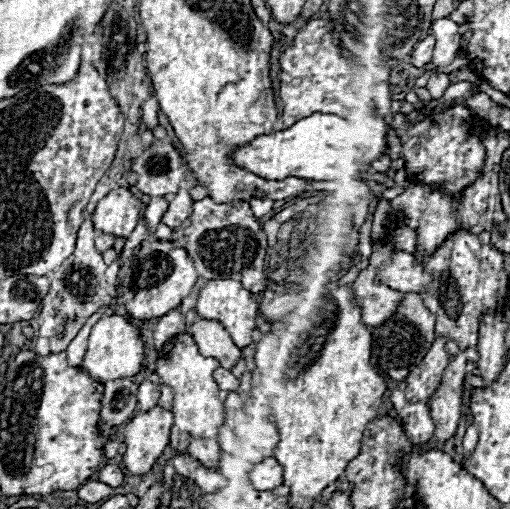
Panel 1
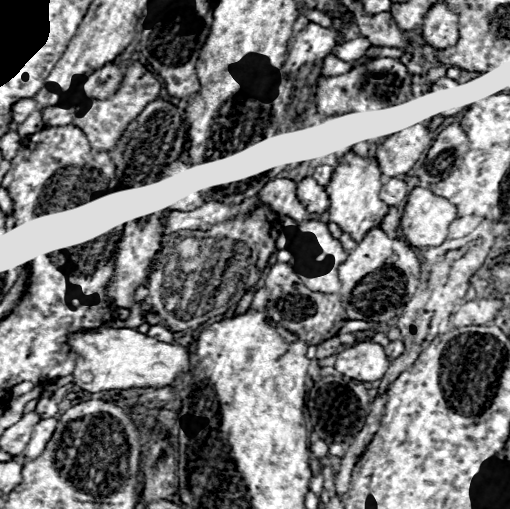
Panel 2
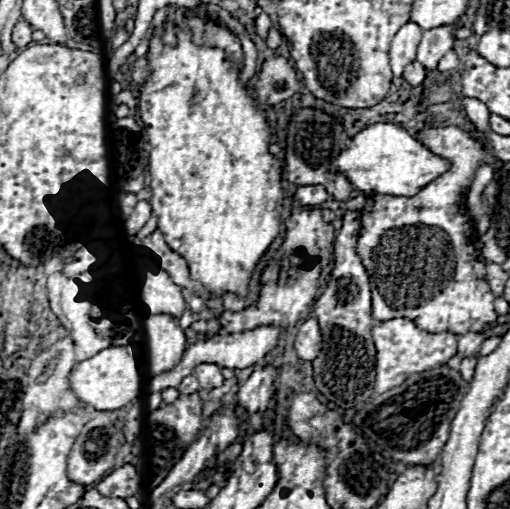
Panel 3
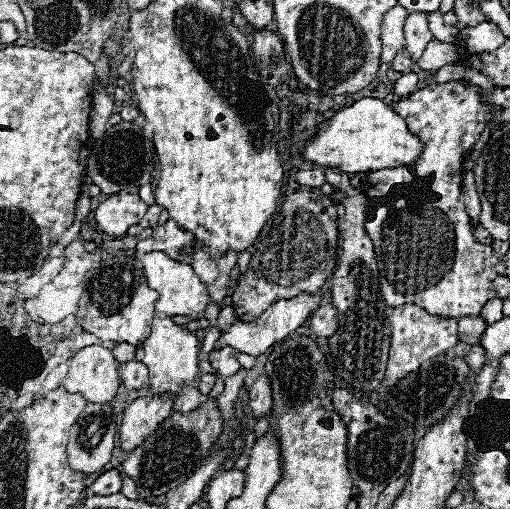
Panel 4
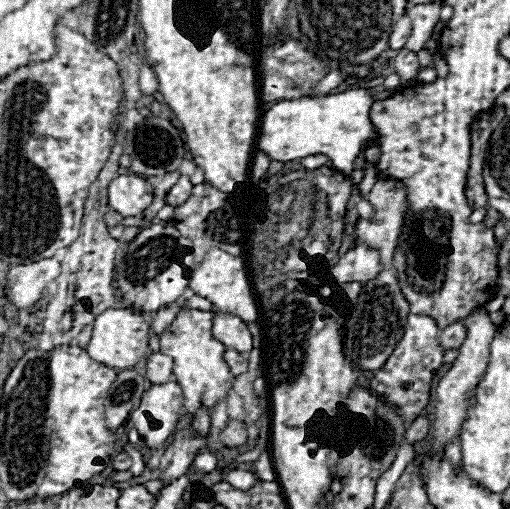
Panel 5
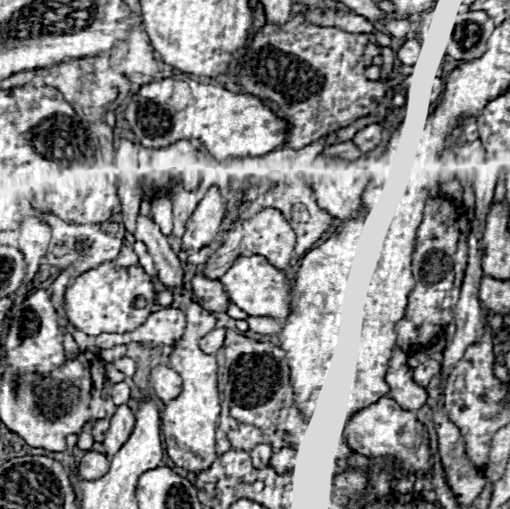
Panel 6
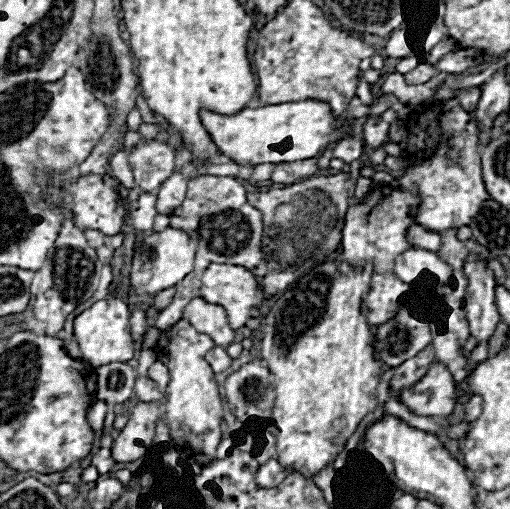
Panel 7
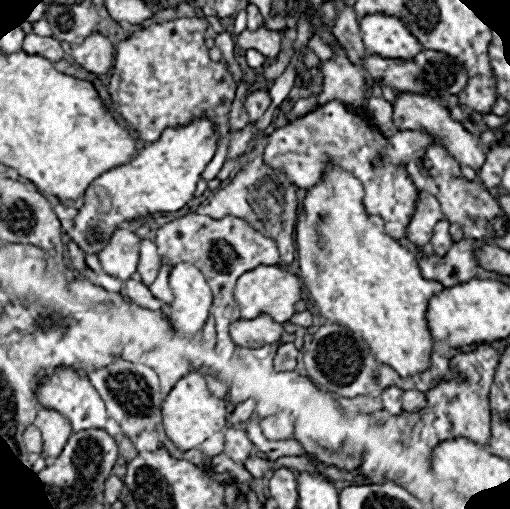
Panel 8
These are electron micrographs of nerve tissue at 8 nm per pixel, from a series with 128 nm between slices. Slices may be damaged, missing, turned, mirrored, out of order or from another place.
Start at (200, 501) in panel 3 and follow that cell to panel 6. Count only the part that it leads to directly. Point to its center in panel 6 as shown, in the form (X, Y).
(286, 460)

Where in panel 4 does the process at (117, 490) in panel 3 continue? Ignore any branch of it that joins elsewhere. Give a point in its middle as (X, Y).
(111, 483)

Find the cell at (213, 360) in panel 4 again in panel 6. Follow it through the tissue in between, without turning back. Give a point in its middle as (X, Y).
(209, 292)

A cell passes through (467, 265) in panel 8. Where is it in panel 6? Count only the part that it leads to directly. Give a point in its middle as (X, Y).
(409, 395)

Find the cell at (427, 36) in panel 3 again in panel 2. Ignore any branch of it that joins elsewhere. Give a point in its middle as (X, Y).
(14, 439)

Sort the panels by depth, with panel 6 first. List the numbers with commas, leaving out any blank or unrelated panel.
6, 8, 7, 1, 5, 2, 4, 3

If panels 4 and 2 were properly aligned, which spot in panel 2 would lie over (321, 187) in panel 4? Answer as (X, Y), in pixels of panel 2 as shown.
(156, 324)

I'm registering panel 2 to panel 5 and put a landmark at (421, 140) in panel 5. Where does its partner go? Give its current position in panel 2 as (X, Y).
(59, 326)

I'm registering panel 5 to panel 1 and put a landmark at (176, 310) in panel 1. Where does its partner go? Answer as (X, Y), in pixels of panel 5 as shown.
(183, 294)

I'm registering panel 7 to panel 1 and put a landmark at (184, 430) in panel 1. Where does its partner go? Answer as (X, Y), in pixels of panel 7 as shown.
(181, 414)

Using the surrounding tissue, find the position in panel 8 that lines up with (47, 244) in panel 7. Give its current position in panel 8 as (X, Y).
(94, 384)

